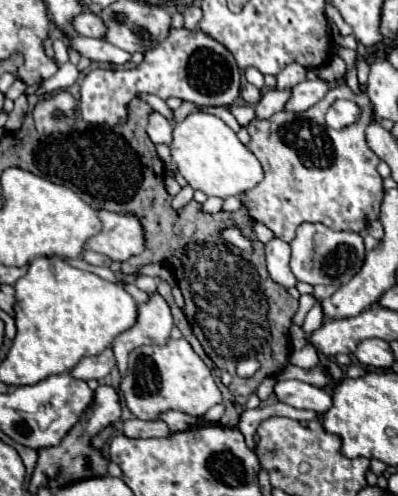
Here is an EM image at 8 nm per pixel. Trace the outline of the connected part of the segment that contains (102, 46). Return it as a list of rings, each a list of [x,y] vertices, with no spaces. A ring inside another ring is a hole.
[[[72,36],[68,42],[86,58],[94,62],[110,62],[110,64],[126,64],[130,54],[112,46],[104,38],[86,38],[86,36]]]

